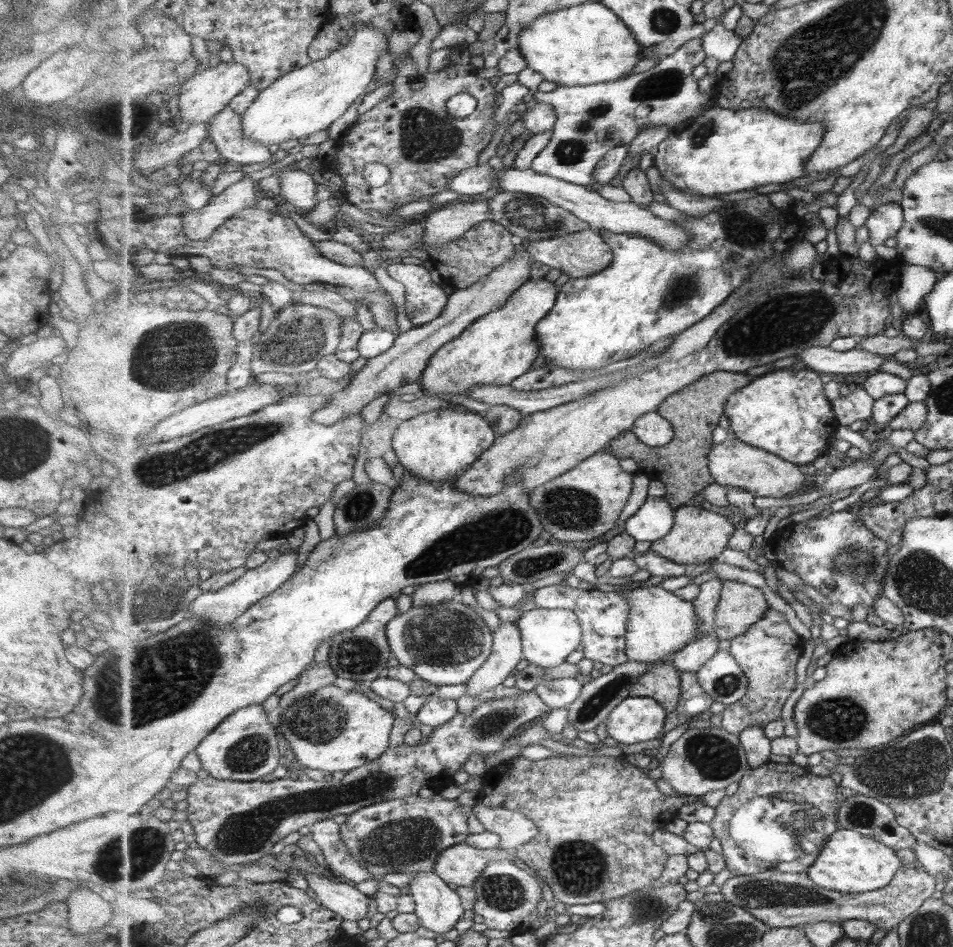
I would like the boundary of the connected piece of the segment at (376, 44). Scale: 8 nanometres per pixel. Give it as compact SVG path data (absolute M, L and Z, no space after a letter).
M358 26L351 35L351 41L331 56L311 61L307 67L281 76L273 86L261 91L251 108L242 116L245 137L269 147L328 130L329 124L341 118L359 100L359 96L365 95L374 73L378 72L377 58L387 52L387 34L376 26Z

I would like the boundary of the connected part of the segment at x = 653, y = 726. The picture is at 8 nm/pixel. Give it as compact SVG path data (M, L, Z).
M628 697L606 720L607 734L621 744L639 744L663 734L667 709L648 697Z

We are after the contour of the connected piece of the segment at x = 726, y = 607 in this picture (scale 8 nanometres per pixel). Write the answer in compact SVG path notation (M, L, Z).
M724 580L721 601L716 610L715 628L720 640L731 640L747 632L759 623L770 610L764 590Z

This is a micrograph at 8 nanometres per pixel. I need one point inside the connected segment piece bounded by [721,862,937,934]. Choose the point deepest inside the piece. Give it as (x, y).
(781, 899)

